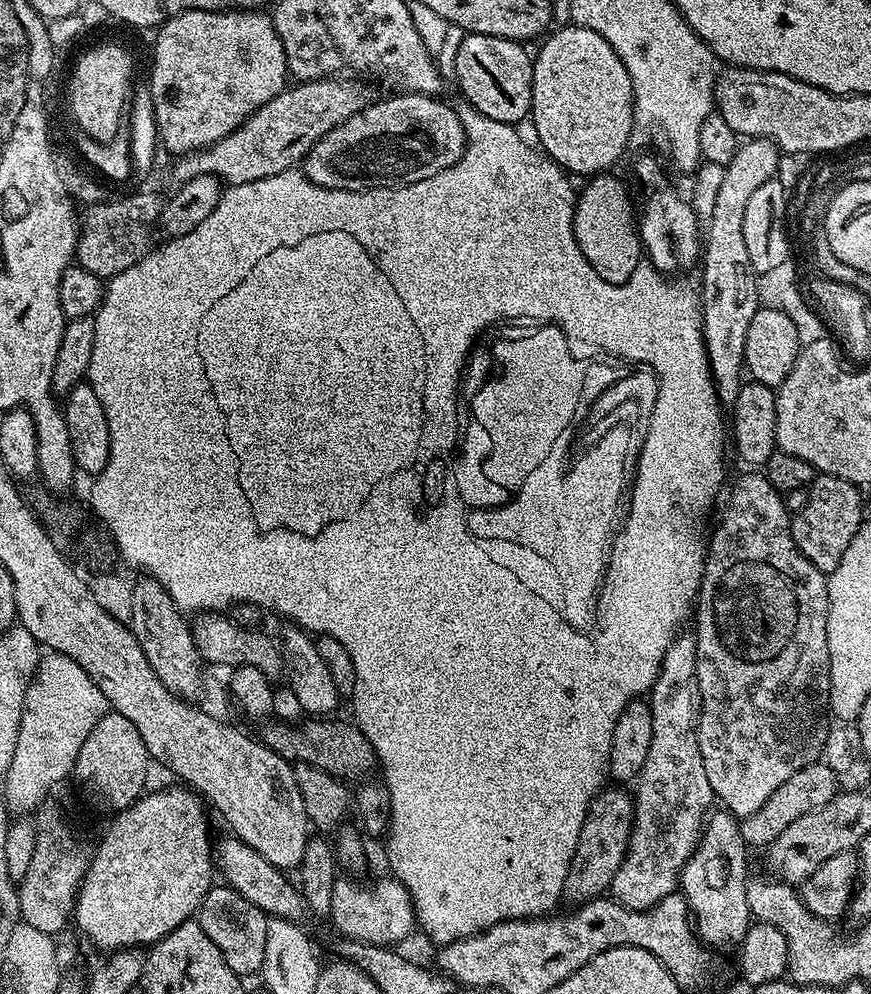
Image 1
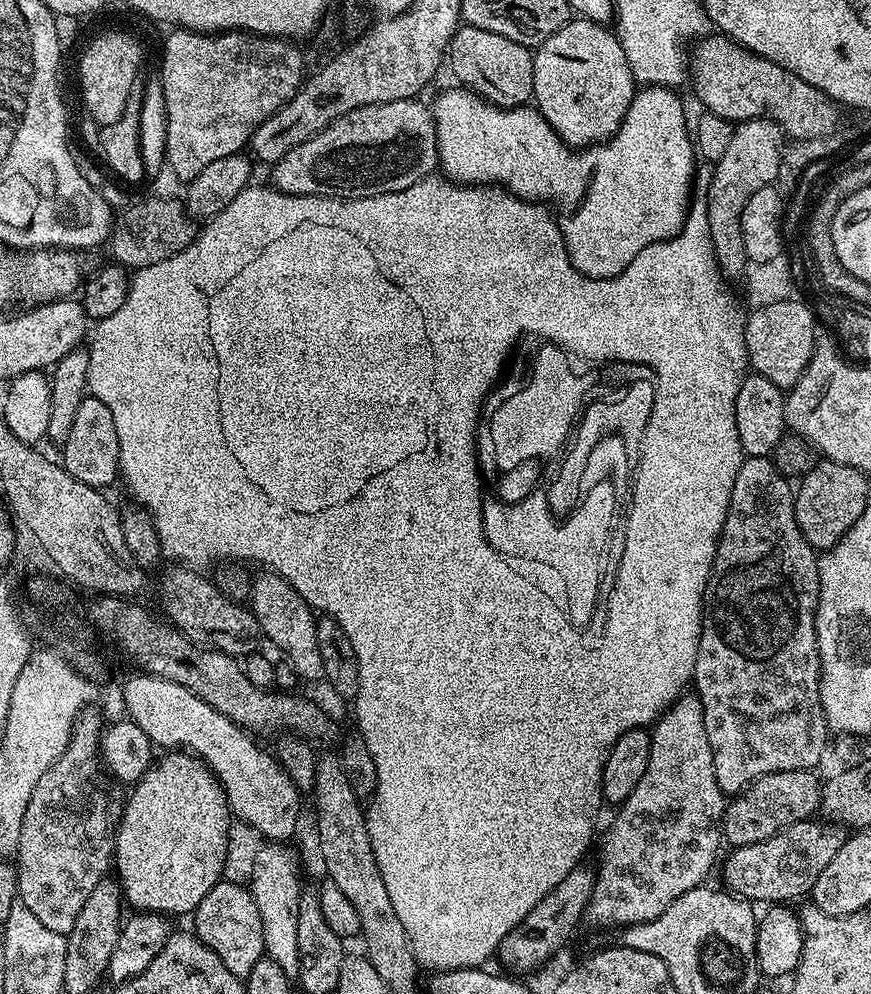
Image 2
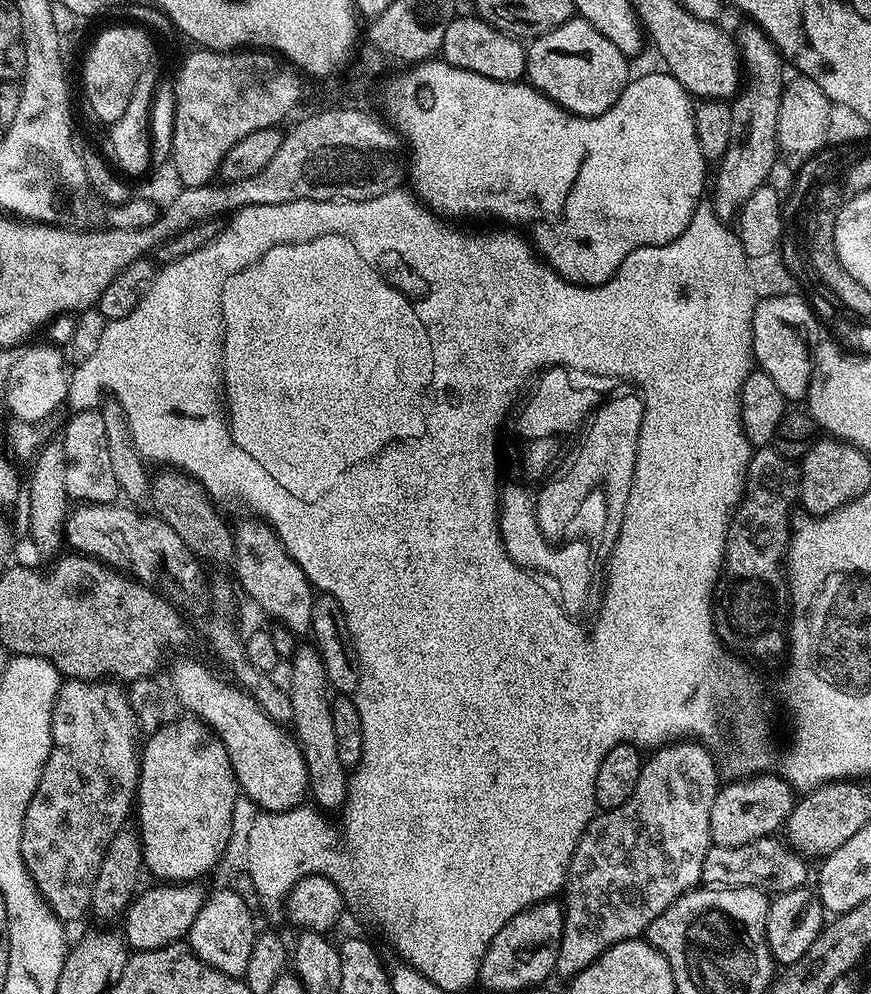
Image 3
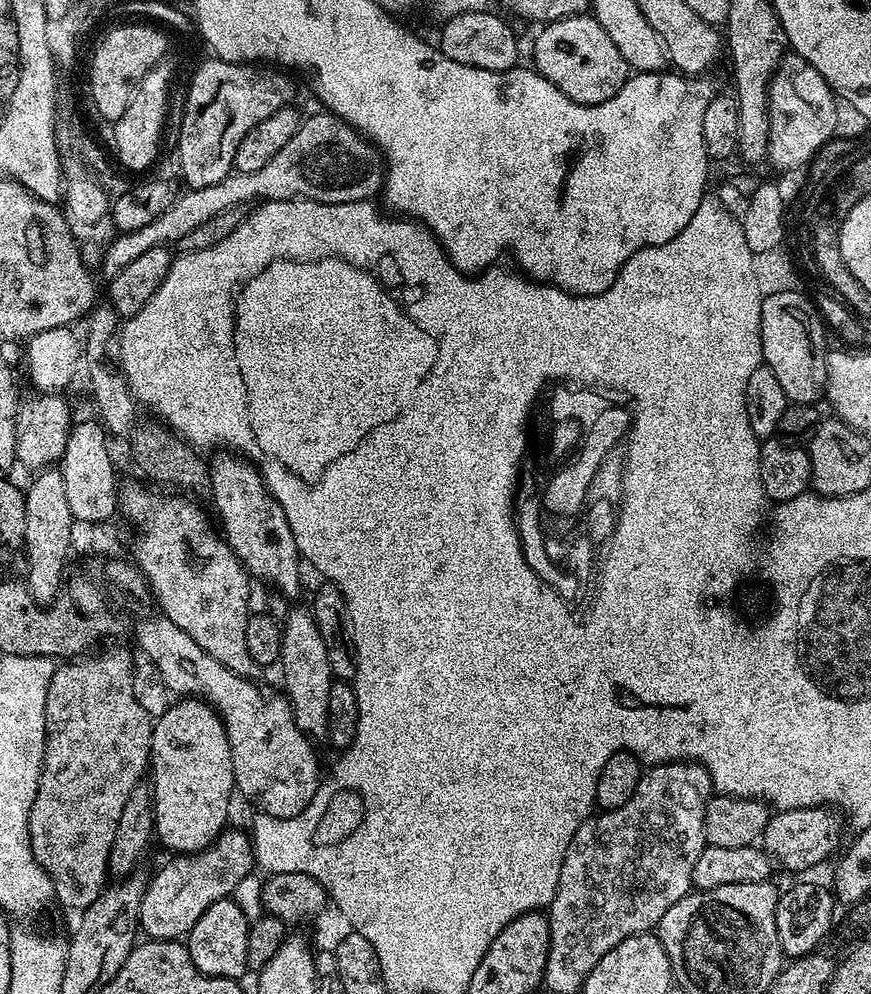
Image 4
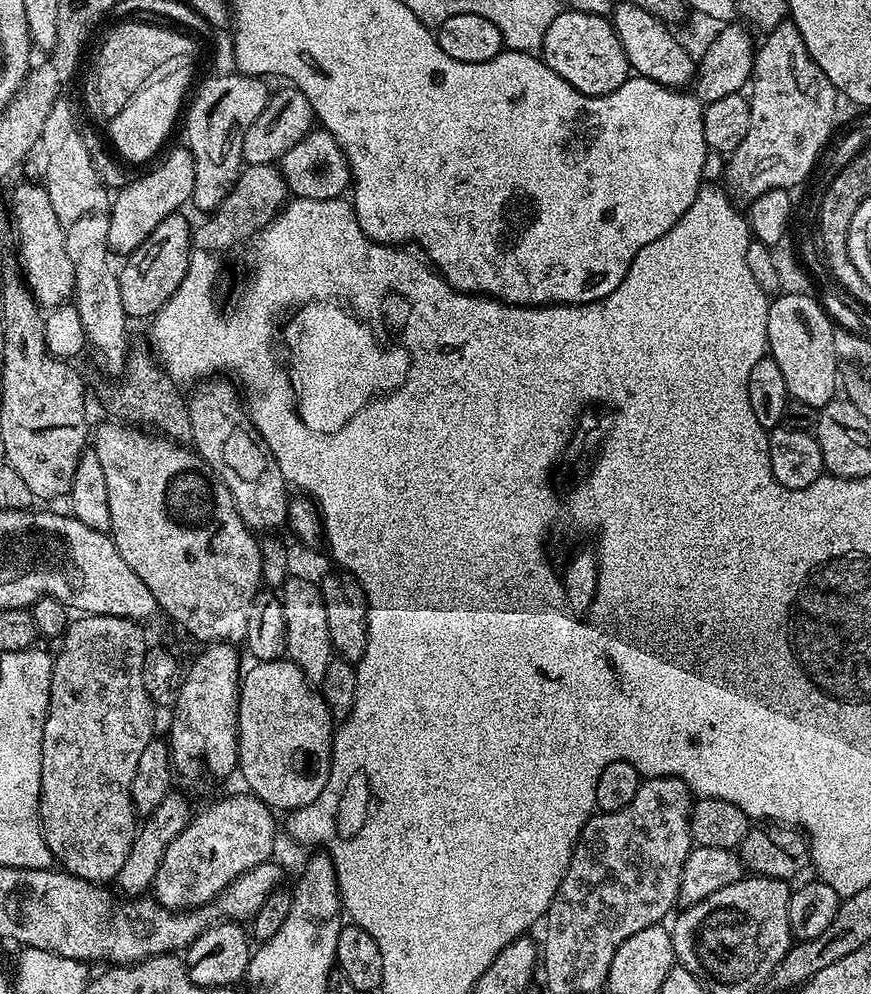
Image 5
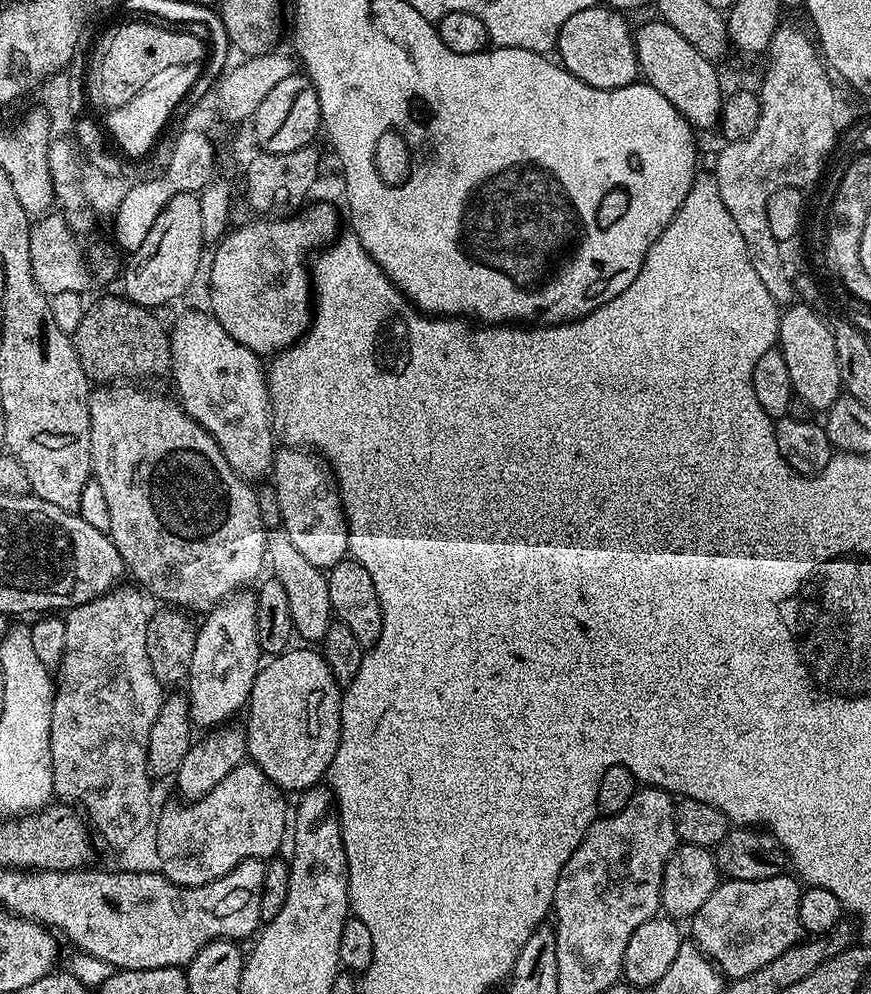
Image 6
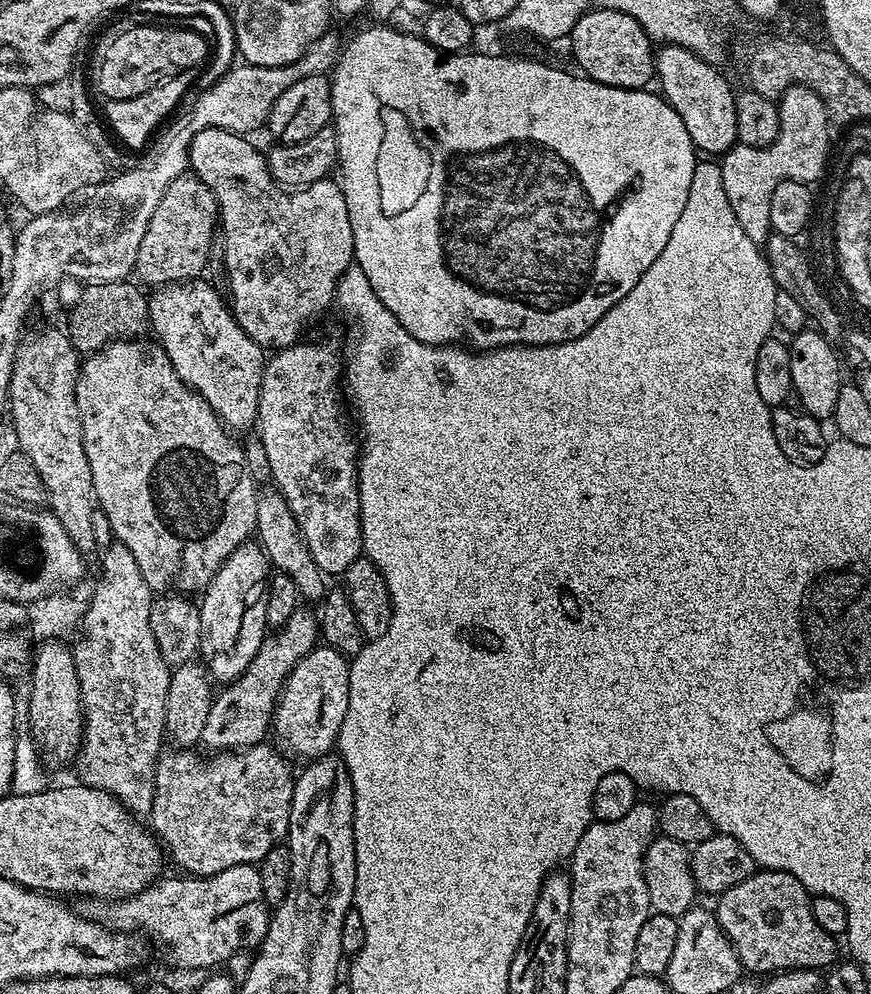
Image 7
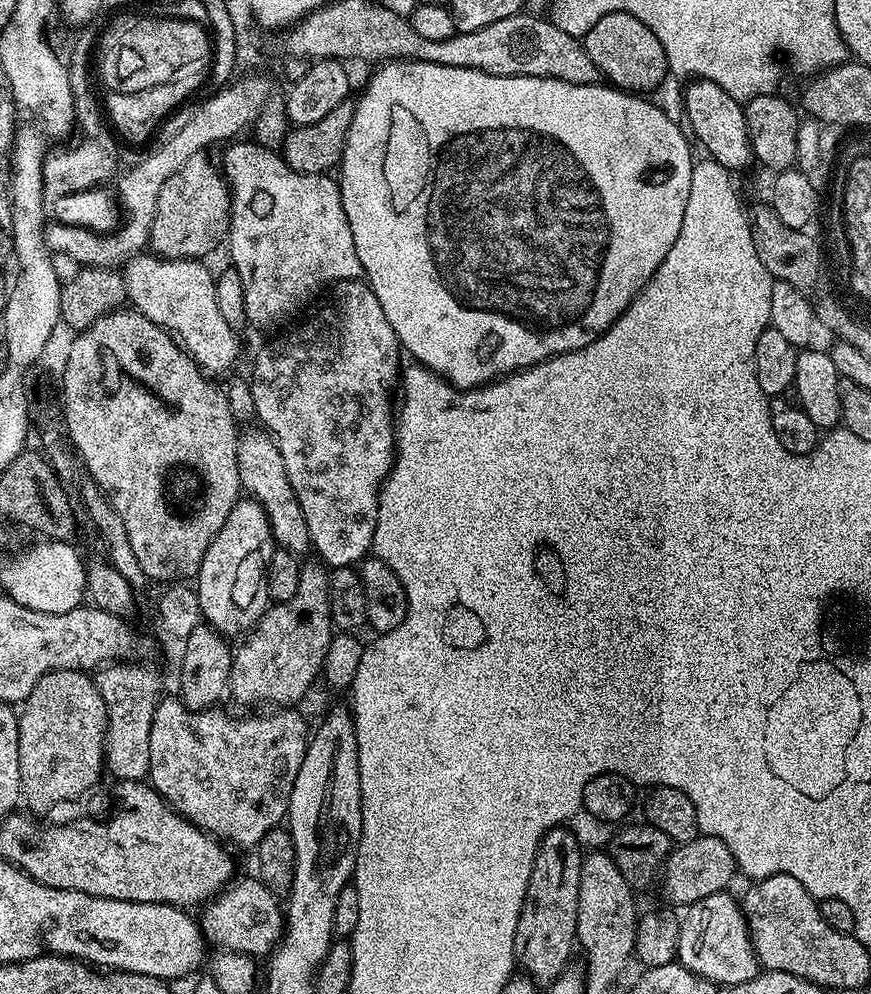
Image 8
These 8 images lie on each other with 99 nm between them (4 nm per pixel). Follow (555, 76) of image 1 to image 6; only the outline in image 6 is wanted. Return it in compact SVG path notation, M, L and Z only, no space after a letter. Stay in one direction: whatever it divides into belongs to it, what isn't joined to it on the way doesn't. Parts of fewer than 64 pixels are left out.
M607 6L578 10L578 14L565 22L556 39L554 52L559 63L574 74L574 78L595 88L624 88L637 83L640 63L636 57L634 32L624 20L627 20L625 13Z

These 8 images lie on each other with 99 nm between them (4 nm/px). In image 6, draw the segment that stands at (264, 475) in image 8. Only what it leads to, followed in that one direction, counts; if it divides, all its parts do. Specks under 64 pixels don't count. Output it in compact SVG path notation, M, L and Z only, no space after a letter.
M282 530L273 531L268 536L268 550L266 564L271 575L286 589L286 599L290 605L290 618L297 637L301 641L323 641L326 630L334 623L334 613L330 606L330 590L328 589L327 575L318 566L310 566L306 557L297 548L294 542Z

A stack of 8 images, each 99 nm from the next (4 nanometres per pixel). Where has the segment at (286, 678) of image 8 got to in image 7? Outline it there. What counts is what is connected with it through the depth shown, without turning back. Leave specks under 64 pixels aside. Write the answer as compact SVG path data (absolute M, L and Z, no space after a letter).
M298 610L290 614L287 622L265 636L264 645L260 647L258 654L254 654L254 660L250 662L250 666L246 666L244 673L215 693L210 714L206 714L206 726L202 726L199 738L201 745L205 744L213 753L231 752L252 748L269 735L284 680L294 670L295 664L318 644L317 617L304 611Z

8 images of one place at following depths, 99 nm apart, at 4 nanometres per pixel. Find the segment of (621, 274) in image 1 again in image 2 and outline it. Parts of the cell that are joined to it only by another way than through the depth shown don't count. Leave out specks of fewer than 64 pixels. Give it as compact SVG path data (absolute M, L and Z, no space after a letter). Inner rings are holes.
M463 86L455 87L442 93L436 105L433 103L430 108L436 121L439 171L457 184L499 186L520 200L547 202L554 206L570 262L584 276L613 280L631 268L646 246L671 240L684 229L694 196L692 171L698 165L698 153L690 135L690 120L684 117L684 104L673 89L641 87L630 102L630 110L626 110L622 126L610 139L602 144L573 147L552 129L550 122L546 122L535 107L499 108ZM572 184L588 184L573 212Z

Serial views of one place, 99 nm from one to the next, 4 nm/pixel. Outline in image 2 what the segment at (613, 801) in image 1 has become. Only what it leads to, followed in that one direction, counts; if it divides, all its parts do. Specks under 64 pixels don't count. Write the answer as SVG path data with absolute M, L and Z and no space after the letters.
M578 866L574 870L570 870L570 874L566 874L566 878L562 878L562 882L558 882L558 886L554 886L554 890L550 890L550 894L546 894L546 898L542 898L542 902L538 902L538 906L534 906L534 910L530 910L530 914L526 914L526 918L523 920L523 922L518 926L514 926L514 930L510 930L510 934L506 934L506 938L502 938L502 942L500 943L500 947L498 949L498 960L501 960L501 962L509 968L509 970L507 969L509 973L520 974L516 972L532 972L535 970L535 968L542 967L543 964L546 963L547 960L555 954L555 952L560 952L563 950L564 943L566 943L567 940L571 938L572 931L574 931L575 928L579 926L580 920L582 924L582 917L588 911L588 902L592 897L592 891L594 890L594 882L596 881L595 871L593 871L591 867L584 867L585 866Z

